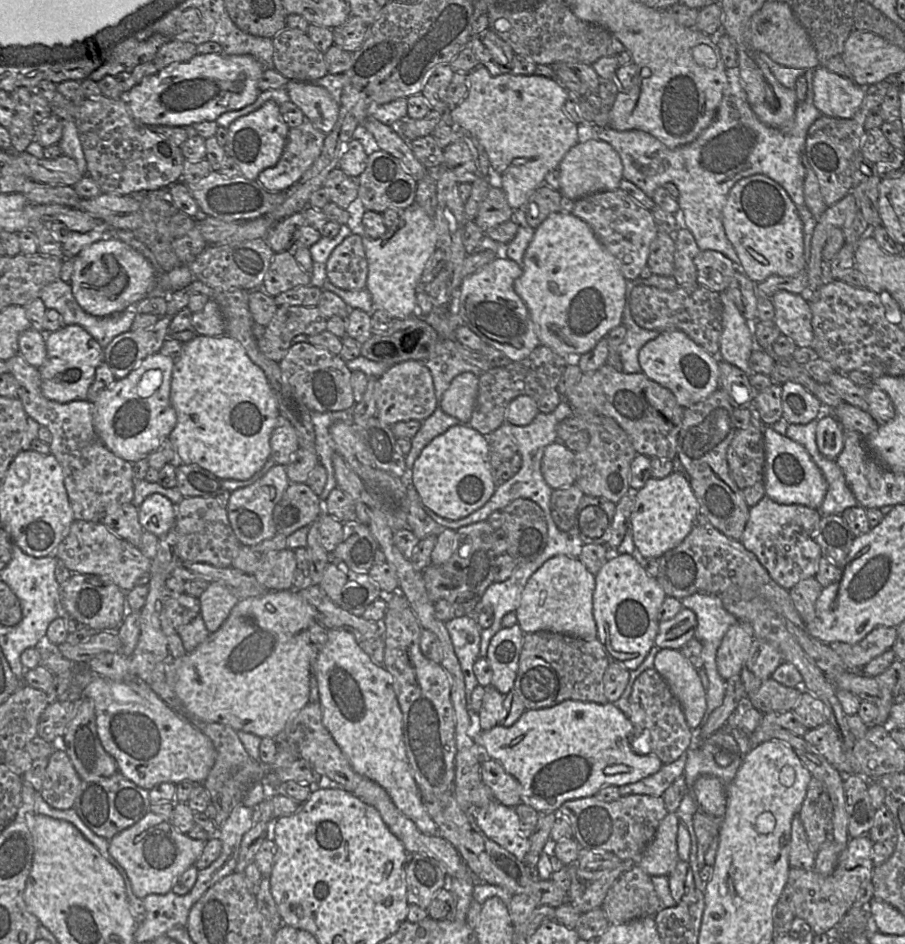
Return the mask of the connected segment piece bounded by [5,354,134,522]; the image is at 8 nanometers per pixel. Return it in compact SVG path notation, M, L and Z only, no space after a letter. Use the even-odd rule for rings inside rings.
M17 354L5 361L18 383L18 398L28 417L49 429L50 453L59 462L74 520L99 522L109 504L131 503L134 496L132 463L112 453L101 441L93 424L93 403L77 400L59 403L47 399L41 390L39 369Z

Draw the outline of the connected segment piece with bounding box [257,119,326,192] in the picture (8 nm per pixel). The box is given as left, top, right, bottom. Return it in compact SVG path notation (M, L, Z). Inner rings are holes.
M308 119L300 126L290 128L286 145L277 164L263 170L257 181L269 192L281 192L297 183L321 154L326 134L317 129Z

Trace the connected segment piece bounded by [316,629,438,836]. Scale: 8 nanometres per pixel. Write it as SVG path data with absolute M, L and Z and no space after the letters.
M328 629L328 640L316 662L322 724L354 771L386 790L399 811L425 835L438 835L412 775L403 736L403 715L391 674L375 664L346 630Z

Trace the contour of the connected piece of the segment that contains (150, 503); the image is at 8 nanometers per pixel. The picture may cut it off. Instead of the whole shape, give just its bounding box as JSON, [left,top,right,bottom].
[138,493,176,538]

